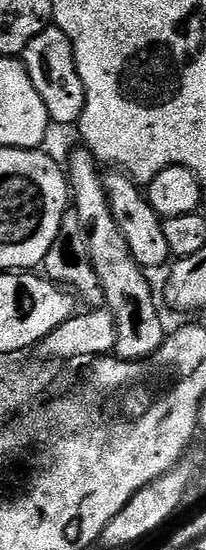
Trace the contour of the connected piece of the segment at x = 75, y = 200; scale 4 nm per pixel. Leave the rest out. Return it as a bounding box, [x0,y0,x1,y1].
[66,146,166,360]

